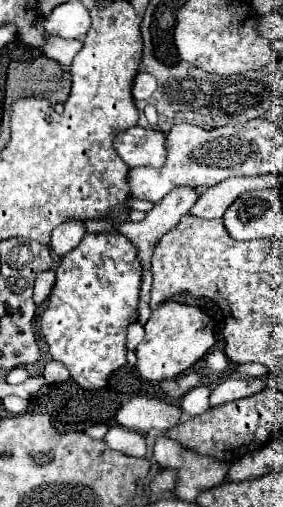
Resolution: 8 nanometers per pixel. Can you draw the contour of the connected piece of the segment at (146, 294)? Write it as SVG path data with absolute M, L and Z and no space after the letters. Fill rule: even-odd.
M175 188L175 192L169 192L159 204L155 204L155 208L145 216L145 220L143 222L127 222L127 224L117 224L115 228L125 236L125 238L129 238L131 240L131 244L135 246L135 250L137 250L137 258L139 258L139 262L141 262L141 266L143 266L143 276L141 276L141 292L139 292L139 308L137 308L137 312L139 312L139 322L141 324L145 324L147 322L147 318L149 318L149 314L151 314L151 308L149 308L150 303L150 290L151 290L151 256L153 256L153 250L155 250L155 246L159 244L159 240L167 234L167 232L171 232L177 224L179 224L179 220L193 208L193 204L197 202L197 192L193 190L193 188Z

